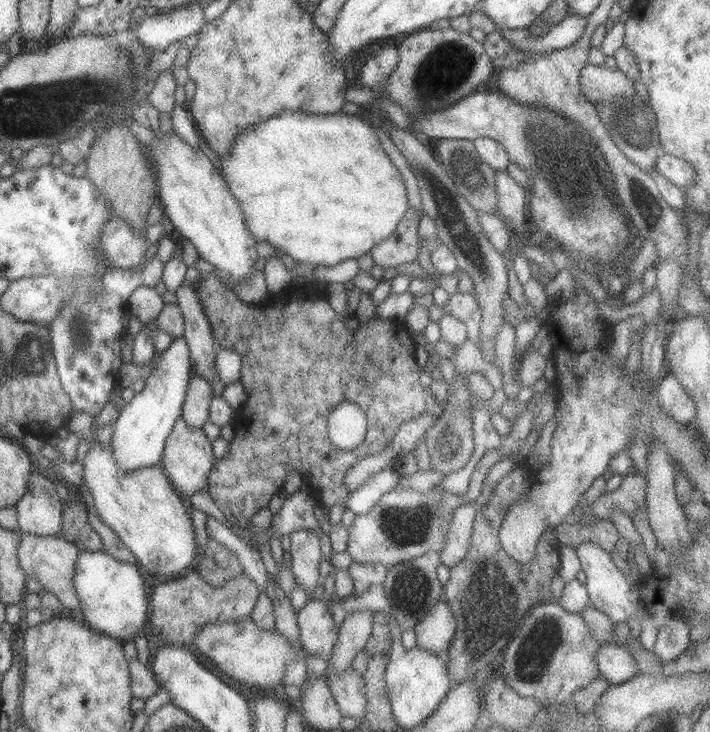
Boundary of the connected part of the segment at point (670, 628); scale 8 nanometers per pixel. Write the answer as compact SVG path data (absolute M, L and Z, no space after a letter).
M669 619L656 632L653 652L659 657L659 661L665 664L685 651L689 641L688 636L687 625L681 619Z

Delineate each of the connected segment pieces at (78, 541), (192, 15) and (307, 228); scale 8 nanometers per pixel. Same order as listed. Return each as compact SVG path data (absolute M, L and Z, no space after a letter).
M66 486L68 497L61 508L61 530L56 536L75 545L78 551L103 551L101 540L87 522L87 512L77 486Z
M191 3L166 13L144 15L139 23L129 18L128 32L132 34L136 44L152 48L156 54L160 54L170 43L182 42L190 34L199 32L205 23L203 20L205 5Z
M283 112L273 118L263 120L259 124L249 126L235 138L229 154L225 154L225 156L215 154L215 157L219 160L222 170L221 176L229 187L229 193L235 197L235 201L239 205L239 212L243 215L243 223L245 223L249 235L253 237L253 241L265 240L275 250L276 248L282 250L297 264L309 263L315 264L316 267L329 267L351 258L359 261L364 254L368 254L375 244L383 242L383 239L387 238L392 230L395 230L396 224L403 218L403 214L407 210L408 200L406 199L403 179L387 153L383 151L383 147L379 145L379 139L377 139L375 131L373 132L363 120L351 115L341 116L341 112L332 115Z

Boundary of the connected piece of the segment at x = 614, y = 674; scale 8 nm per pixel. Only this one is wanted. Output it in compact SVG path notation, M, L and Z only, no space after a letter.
M599 644L599 649L595 651L595 664L607 686L625 682L639 673L631 652L615 644Z

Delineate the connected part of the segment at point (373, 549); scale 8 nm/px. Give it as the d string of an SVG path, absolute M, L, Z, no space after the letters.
M405 482L389 489L367 513L354 516L347 528L344 552L355 564L380 564L386 569L429 550L439 555L453 513L439 505L442 497L449 496L440 484L438 489L430 487L422 492L411 489Z

